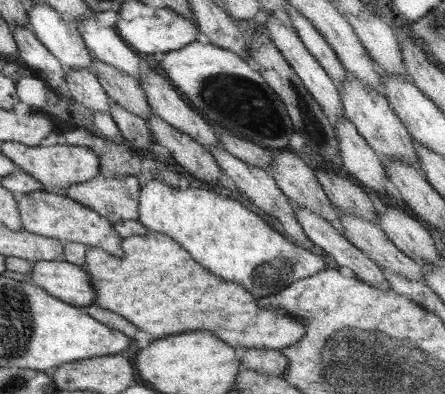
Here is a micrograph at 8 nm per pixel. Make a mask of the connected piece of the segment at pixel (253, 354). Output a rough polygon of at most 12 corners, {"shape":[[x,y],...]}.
{"shape":[[245,349],[241,368],[283,376],[289,364],[279,349]]}

